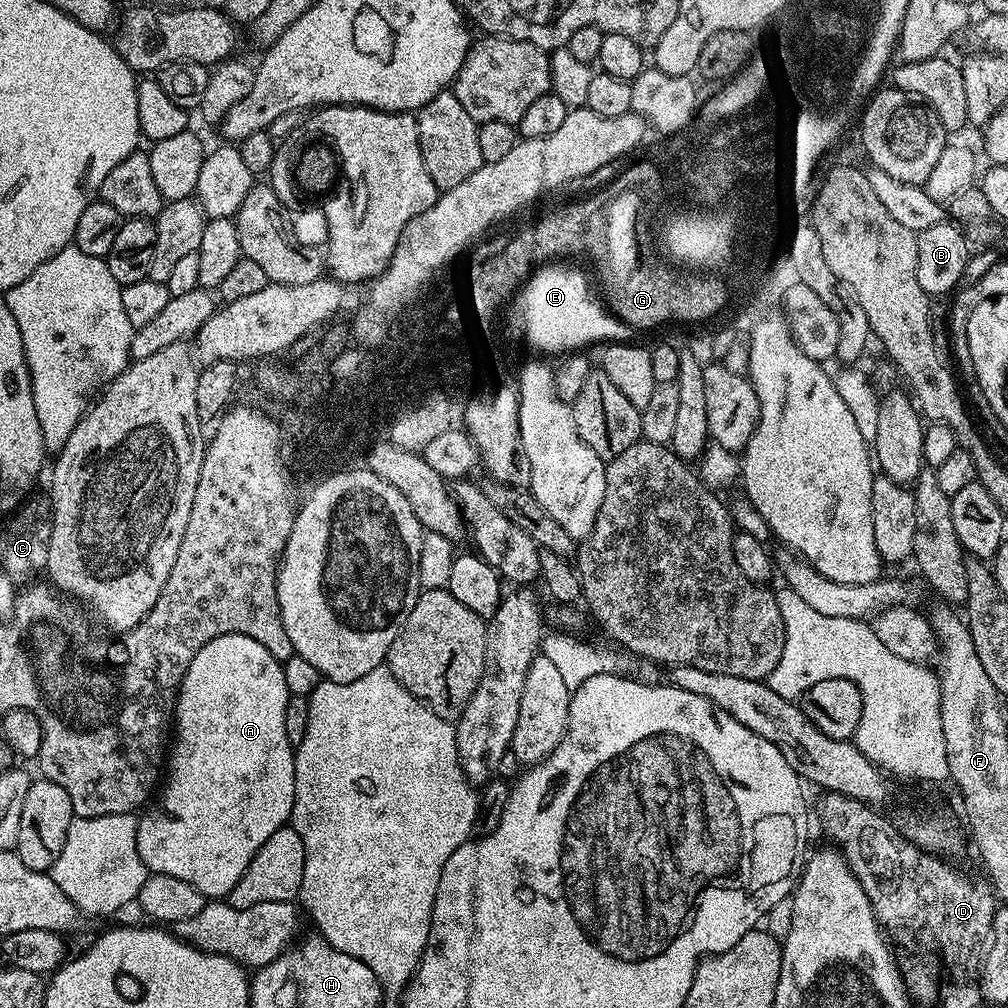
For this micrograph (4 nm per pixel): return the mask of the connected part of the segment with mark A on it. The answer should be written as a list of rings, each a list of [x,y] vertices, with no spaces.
[[[238,633],[214,638],[206,646],[202,646],[197,656],[188,668],[184,679],[180,683],[174,709],[174,736],[176,732],[176,745],[171,745],[170,755],[166,760],[166,779],[163,781],[164,793],[160,796],[160,805],[153,812],[145,811],[139,817],[136,826],[136,841],[138,842],[138,854],[142,862],[147,866],[149,873],[170,874],[170,878],[182,878],[182,882],[190,882],[201,892],[205,898],[226,898],[230,890],[242,878],[246,866],[262,850],[266,838],[274,834],[274,830],[285,827],[291,821],[292,807],[294,806],[294,766],[296,758],[294,746],[286,738],[286,706],[288,705],[289,690],[286,686],[286,678],[281,661],[276,660],[254,638],[239,636]]]

